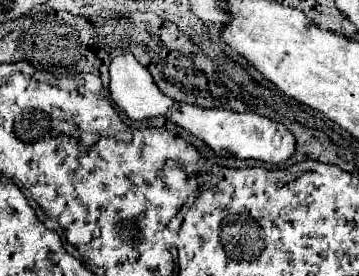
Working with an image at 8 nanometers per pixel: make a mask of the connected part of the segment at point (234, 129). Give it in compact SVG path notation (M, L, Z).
M182 104L180 112L174 112L174 122L178 122L178 126L188 130L204 144L208 144L210 150L216 152L216 156L234 156L240 160L252 158L268 164L280 164L292 156L296 146L296 140L286 126L254 112L238 114L232 110L216 110L216 108L208 110L194 104Z

